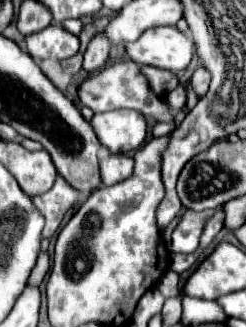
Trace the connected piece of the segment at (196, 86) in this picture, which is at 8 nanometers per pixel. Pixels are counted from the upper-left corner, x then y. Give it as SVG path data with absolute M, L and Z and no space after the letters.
M199 66L193 76L191 76L191 86L193 86L193 92L197 94L197 98L203 98L207 94L207 88L209 88L209 72Z

